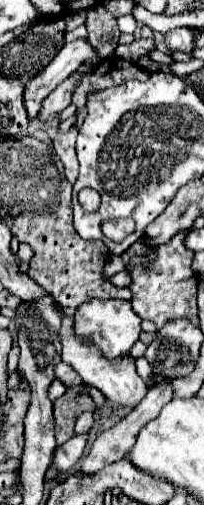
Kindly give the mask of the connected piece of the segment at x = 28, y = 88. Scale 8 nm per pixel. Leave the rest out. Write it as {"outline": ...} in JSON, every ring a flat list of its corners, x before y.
{"outline":[[73,41,73,43,65,43,63,49,55,55,55,59,43,67,27,85,25,85,25,93,23,93,23,101,25,101,25,109,29,119,37,117,43,99,63,81,67,79,73,71,77,71,77,67,85,61,97,57,95,49,87,43,87,41]]}

